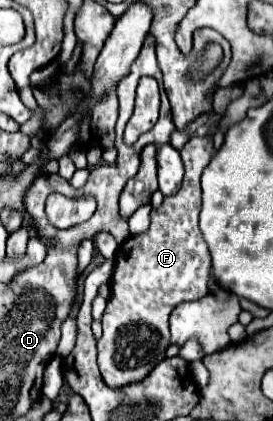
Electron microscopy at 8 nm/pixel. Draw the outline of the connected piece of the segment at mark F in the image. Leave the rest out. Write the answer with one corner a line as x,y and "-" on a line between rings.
191,137
187,145
181,149
183,165
185,165
185,179
181,189
163,199
159,209
151,209
151,225
149,231
137,237
129,237
125,243
119,245
115,255
115,273
111,277
111,297
107,301
107,309
103,313
103,337
97,341
99,349
99,369
109,387
125,387
129,383
143,381
151,369
163,361
165,349
169,347
169,313
177,303
201,299
209,293
207,281
211,275
211,257
207,245
201,237
199,229
199,211
201,211
201,185
199,177
203,169
209,165
213,153
213,137

